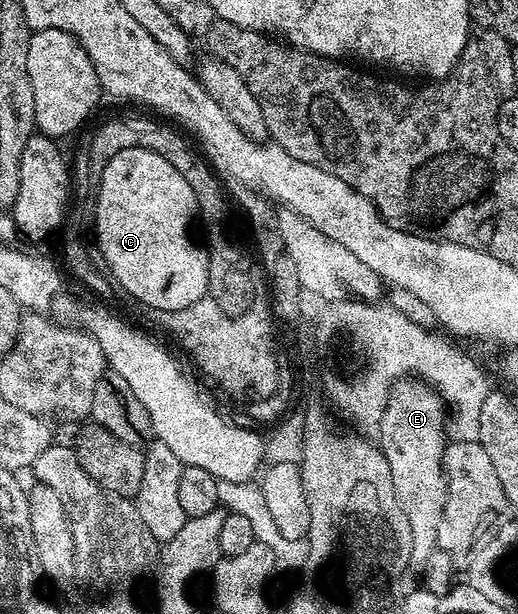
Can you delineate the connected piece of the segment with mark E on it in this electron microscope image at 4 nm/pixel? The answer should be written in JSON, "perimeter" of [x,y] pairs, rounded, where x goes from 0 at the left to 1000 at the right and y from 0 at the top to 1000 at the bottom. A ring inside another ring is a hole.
{"perimeter":[[[788,624],[759,632],[751,656],[730,694],[730,730],[753,757],[761,806],[792,852],[793,932],[817,935],[822,910],[846,893],[846,852],[861,826],[865,788],[857,780],[857,728],[861,723],[861,663],[832,632],[793,634]]]}

